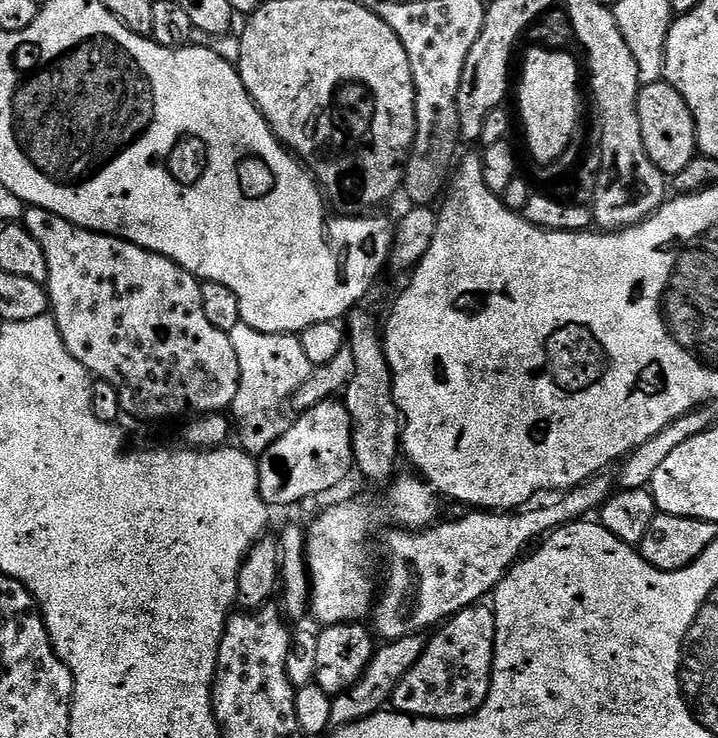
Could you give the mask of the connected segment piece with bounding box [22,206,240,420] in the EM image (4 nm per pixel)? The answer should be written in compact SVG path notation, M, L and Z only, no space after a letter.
M25 207L22 212L22 223L26 230L30 230L30 234L34 238L34 242L38 242L38 246L42 246L42 254L46 254L46 266L48 267L48 298L50 301L50 312L56 321L58 330L62 334L62 342L66 346L66 350L70 350L70 354L74 354L74 358L78 358L78 362L82 362L82 366L97 380L105 380L110 382L110 386L114 386L114 390L118 394L118 402L120 403L121 413L133 416L136 420L180 420L183 416L187 418L199 418L209 414L220 414L225 410L231 409L235 395L238 392L240 371L238 370L238 354L234 354L234 346L232 345L232 337L229 333L210 326L210 321L206 319L206 313L202 311L202 290L200 289L201 281L190 275L182 266L178 266L170 258L166 258L157 252L148 252L142 246L132 244L129 240L119 240L116 236L108 236L105 232L91 232L85 228L80 228L74 222L70 222L66 218L62 218L58 214L54 214L50 210L42 210L41 208Z

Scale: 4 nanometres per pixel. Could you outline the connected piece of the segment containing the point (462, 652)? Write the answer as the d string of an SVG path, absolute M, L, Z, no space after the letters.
M481 602L463 608L431 633L422 658L414 662L410 674L394 690L390 704L395 711L435 720L460 720L476 713L486 702L496 653L496 614L486 605Z

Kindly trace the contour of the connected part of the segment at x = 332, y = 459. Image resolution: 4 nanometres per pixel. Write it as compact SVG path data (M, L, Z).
M333 398L318 402L310 410L299 413L296 421L289 423L285 432L268 450L258 457L258 486L260 496L270 506L288 508L300 504L311 496L332 492L348 475L353 475L352 458L353 425L348 420L348 410L343 399Z

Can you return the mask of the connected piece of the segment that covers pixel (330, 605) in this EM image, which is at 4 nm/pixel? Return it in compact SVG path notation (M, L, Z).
M348 500L345 504L336 504L328 508L316 521L308 533L309 576L312 579L312 599L310 612L316 615L317 625L343 624L345 622L360 622L364 615L371 613L374 601L378 596L378 572L372 569L372 548L368 545L368 531L372 528L372 520L368 512L360 504Z

